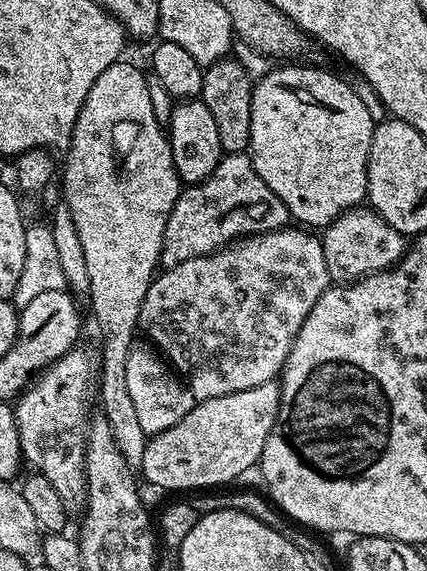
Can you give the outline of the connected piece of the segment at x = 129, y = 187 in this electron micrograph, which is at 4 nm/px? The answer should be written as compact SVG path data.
M120 58L116 64L101 70L97 82L89 90L85 102L81 106L81 114L77 114L77 122L73 126L71 135L71 146L66 149L67 165L62 165L61 180L63 176L63 200L62 203L73 216L73 226L77 226L77 238L81 238L81 246L85 249L85 270L89 274L89 299L91 299L91 312L95 315L95 320L99 323L99 332L103 335L103 348L101 347L101 367L97 377L97 404L103 407L101 412L102 419L109 422L109 430L121 450L121 454L126 458L128 464L139 466L143 463L145 446L149 439L147 432L141 430L141 422L137 419L133 401L129 395L129 386L125 386L125 358L131 353L135 332L139 328L139 311L143 305L145 294L149 290L152 280L157 275L157 269L161 264L161 246L165 238L165 226L169 222L169 214L173 210L173 202L177 202L181 191L181 181L177 170L173 166L173 154L171 144L167 141L166 131L161 127L157 118L153 114L153 101L149 98L149 86L147 76L135 64L130 64L127 58Z

